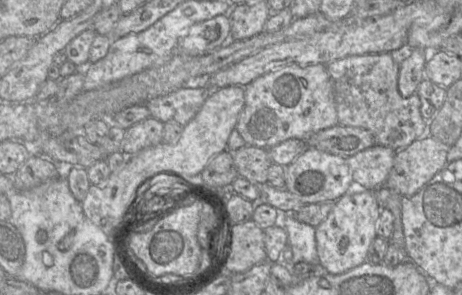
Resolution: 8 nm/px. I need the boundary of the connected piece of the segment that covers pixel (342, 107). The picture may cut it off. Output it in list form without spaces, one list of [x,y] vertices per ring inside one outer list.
[[[392,52],[352,55],[325,65],[332,80],[340,125],[367,129],[373,133],[376,145],[395,151],[428,135],[428,121],[421,115],[418,94],[403,97],[398,90],[399,59]]]

